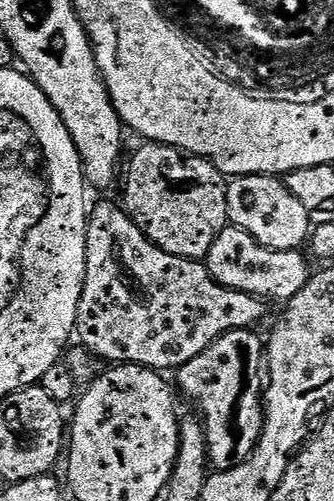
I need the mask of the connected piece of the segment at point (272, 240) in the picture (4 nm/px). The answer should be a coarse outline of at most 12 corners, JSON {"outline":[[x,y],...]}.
{"outline":[[276,175],[227,182],[228,220],[262,247],[300,251],[313,224]]}

